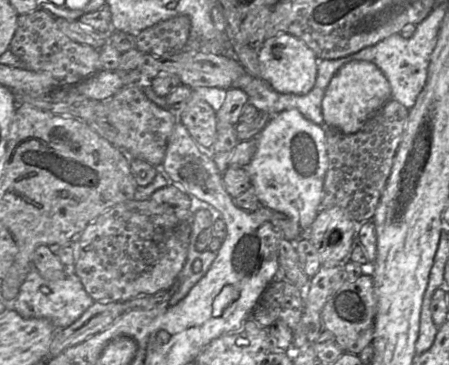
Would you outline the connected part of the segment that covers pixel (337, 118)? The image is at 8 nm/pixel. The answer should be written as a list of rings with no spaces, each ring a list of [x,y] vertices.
[[[351,61],[331,79],[322,100],[324,122],[344,134],[358,132],[391,99],[391,88],[380,69],[368,61]]]

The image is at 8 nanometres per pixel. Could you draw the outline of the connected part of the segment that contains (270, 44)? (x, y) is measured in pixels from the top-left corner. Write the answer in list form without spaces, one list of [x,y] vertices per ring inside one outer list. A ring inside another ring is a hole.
[[[281,33],[265,40],[256,51],[261,78],[276,92],[305,95],[311,91],[317,77],[318,58],[302,40],[293,35]]]

